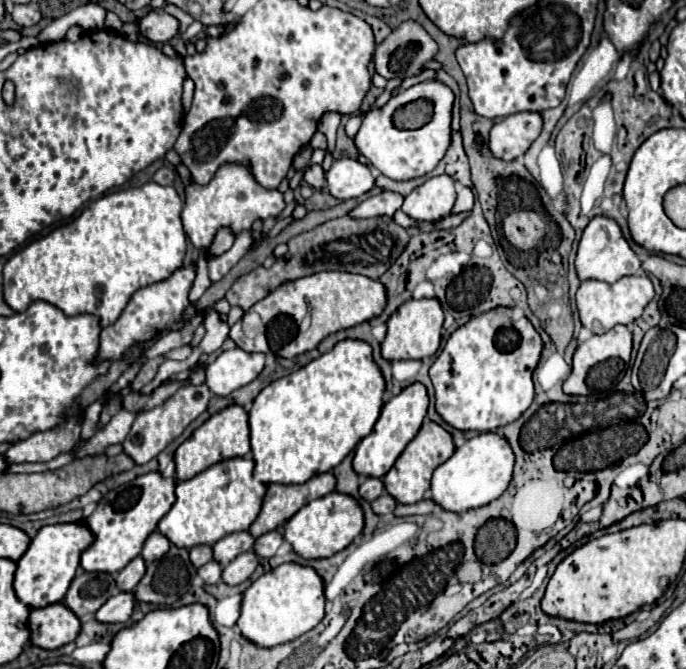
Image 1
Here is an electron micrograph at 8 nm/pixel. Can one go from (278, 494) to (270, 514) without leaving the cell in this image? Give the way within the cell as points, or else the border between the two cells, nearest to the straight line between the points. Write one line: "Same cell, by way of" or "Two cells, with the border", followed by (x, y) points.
Same cell, by way of (270, 503)

